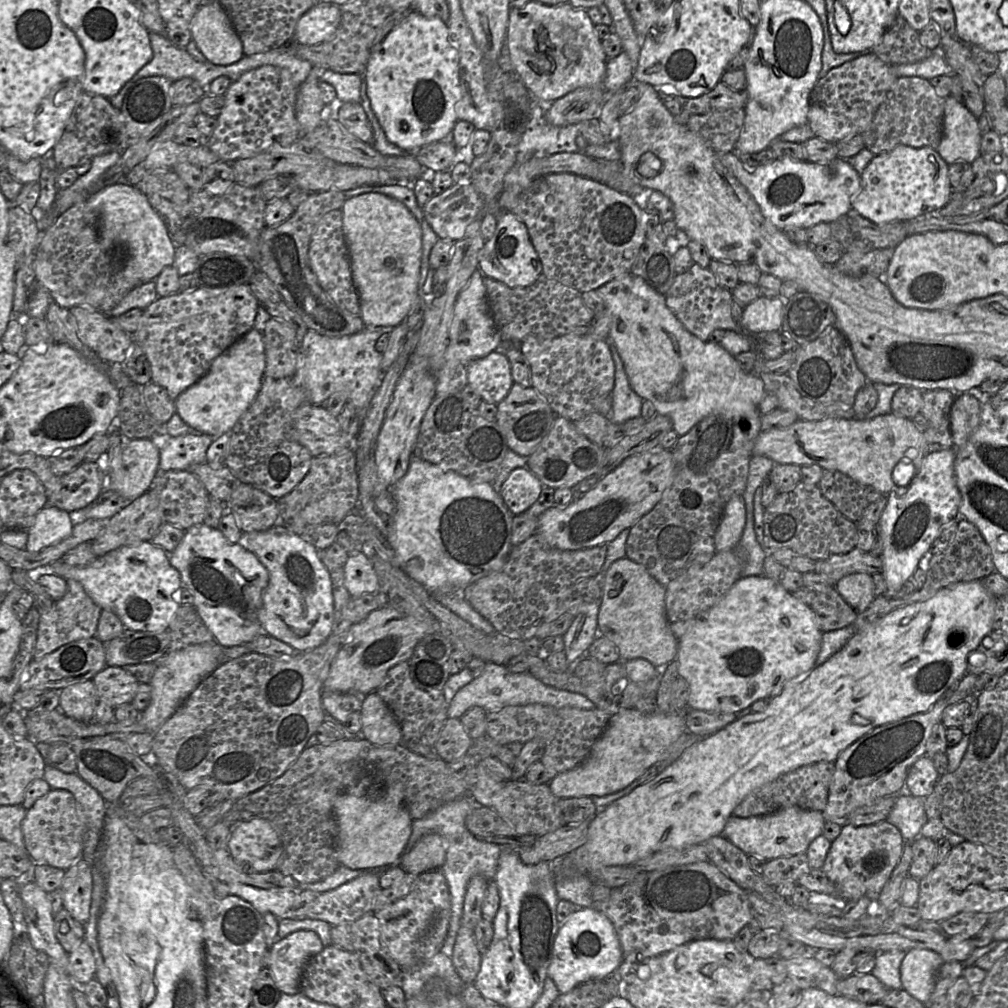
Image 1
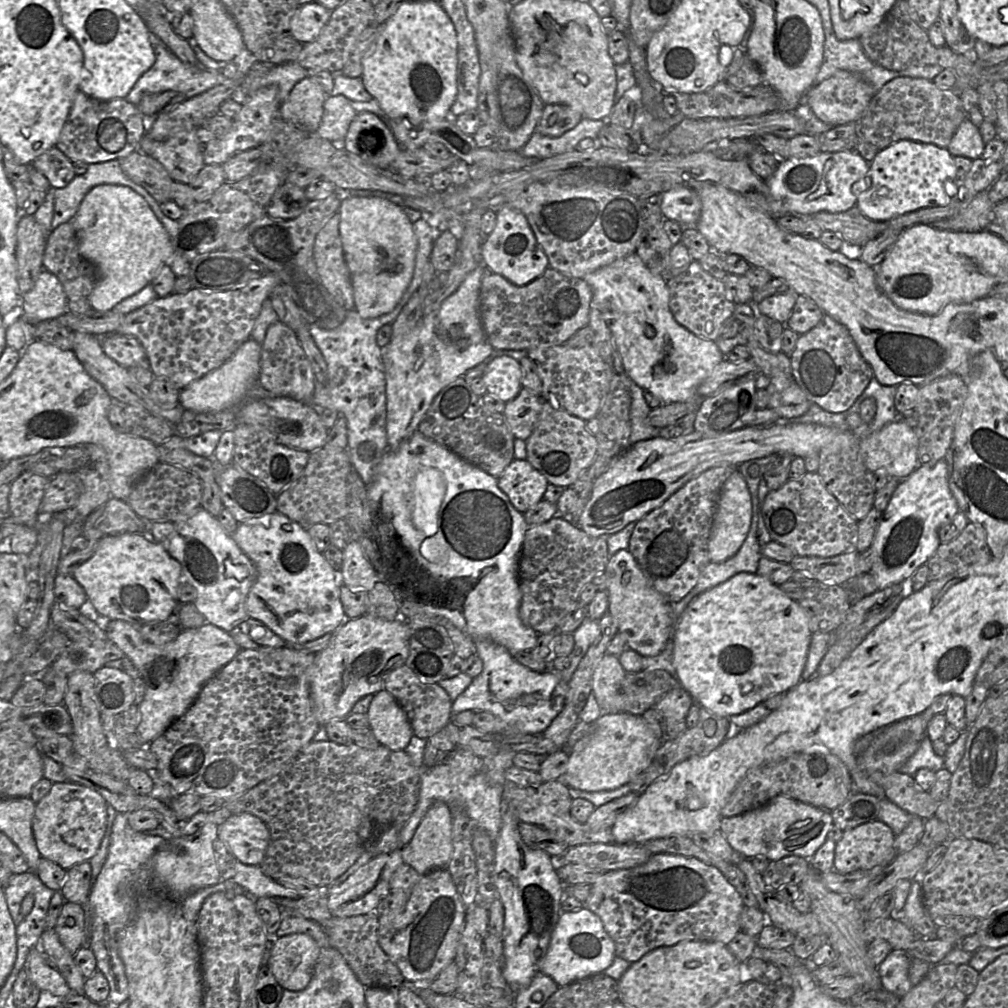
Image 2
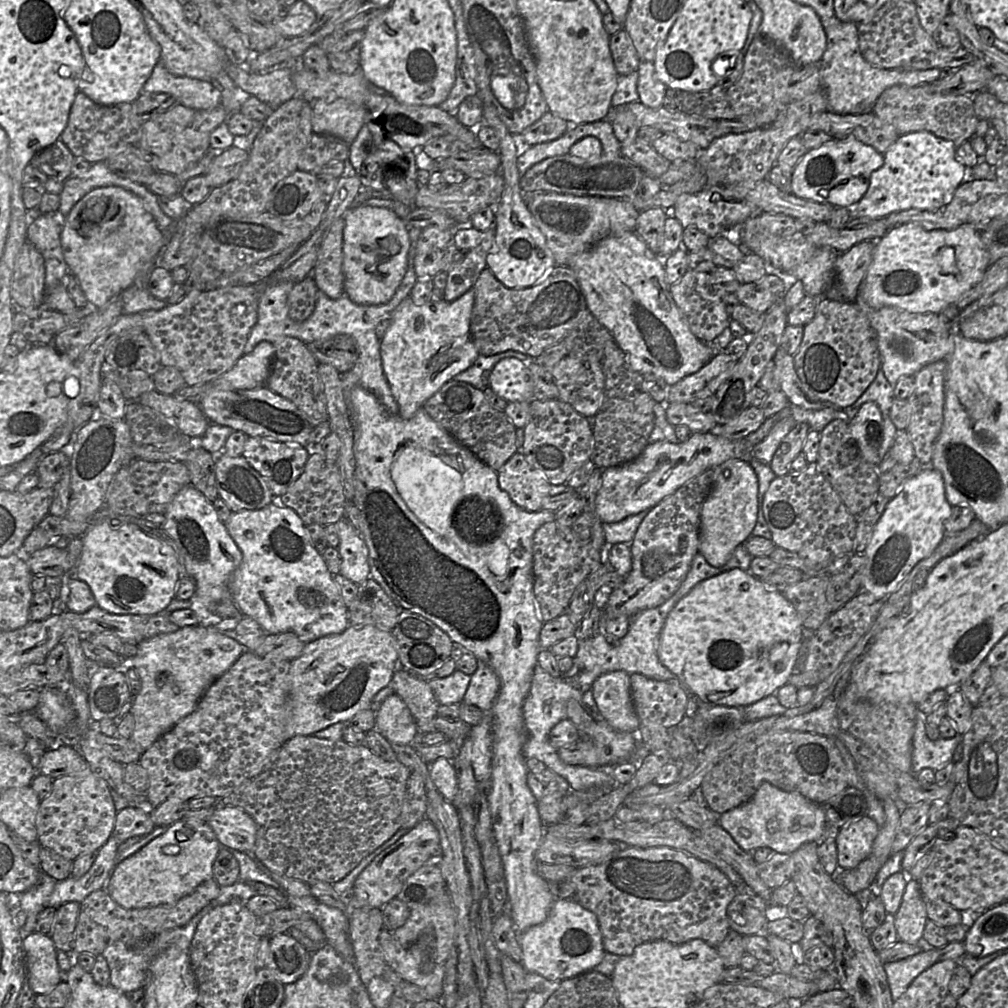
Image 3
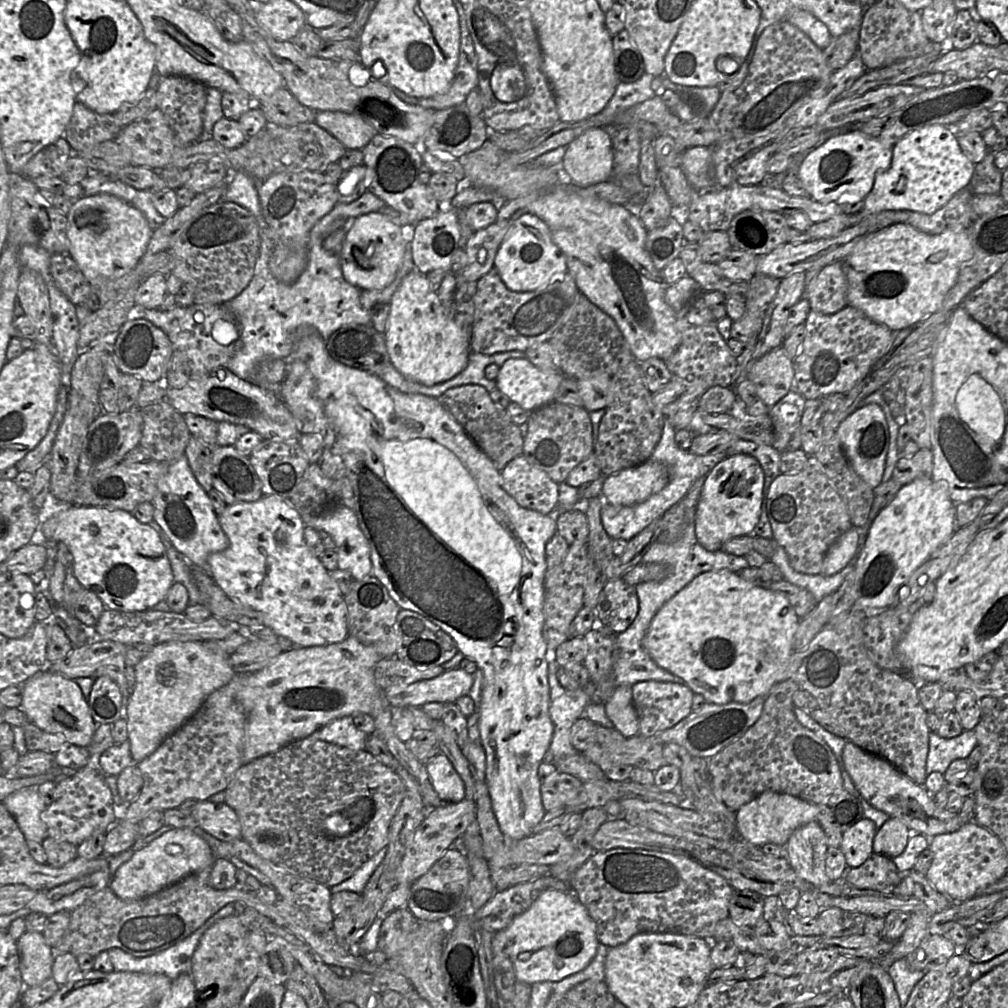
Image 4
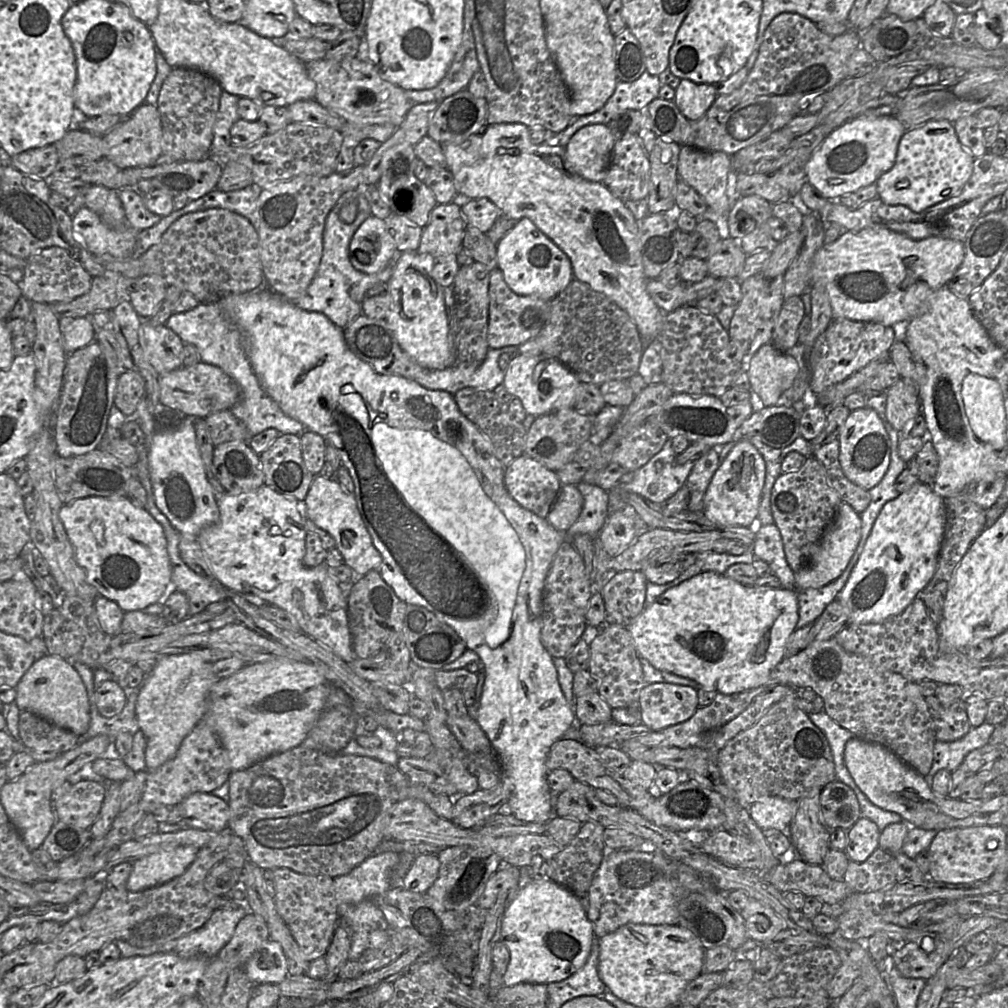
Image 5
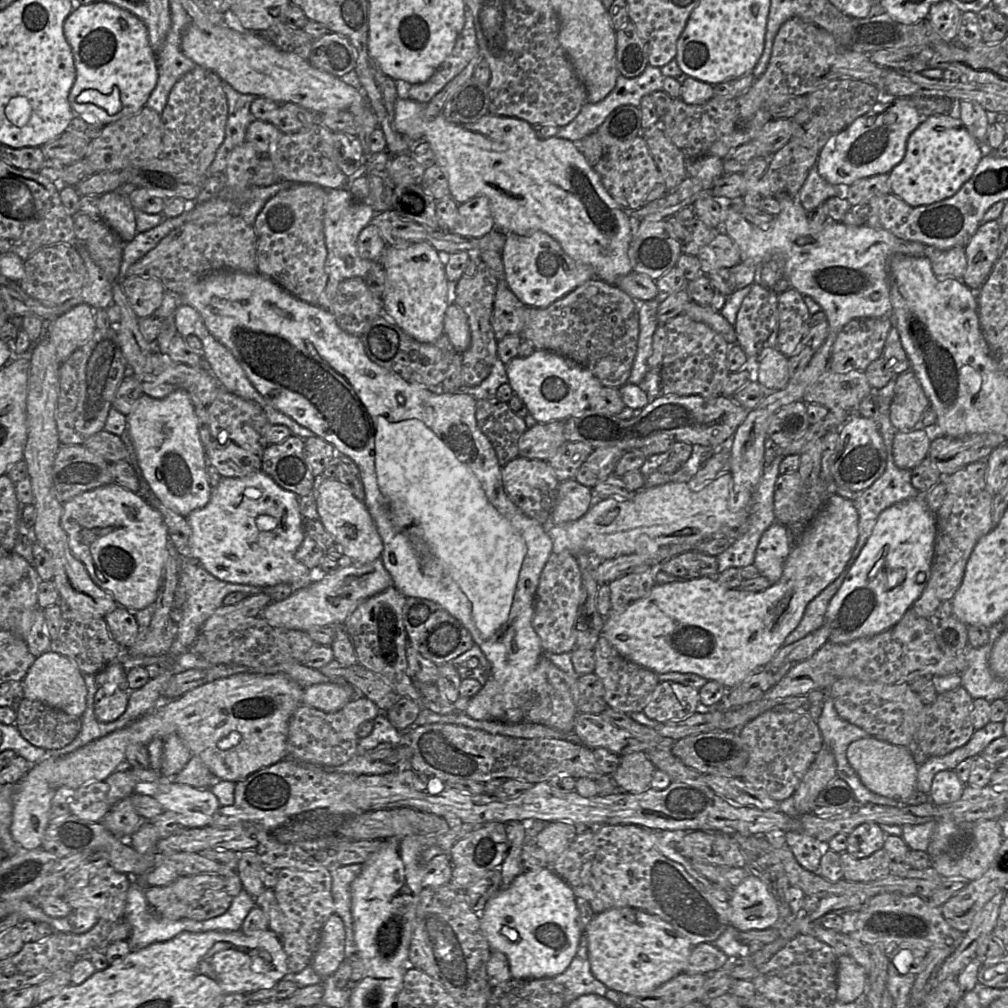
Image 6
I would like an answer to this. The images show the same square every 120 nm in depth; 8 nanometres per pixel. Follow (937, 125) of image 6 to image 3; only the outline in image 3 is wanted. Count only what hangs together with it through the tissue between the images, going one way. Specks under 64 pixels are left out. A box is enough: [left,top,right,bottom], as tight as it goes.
[851,131,968,219]

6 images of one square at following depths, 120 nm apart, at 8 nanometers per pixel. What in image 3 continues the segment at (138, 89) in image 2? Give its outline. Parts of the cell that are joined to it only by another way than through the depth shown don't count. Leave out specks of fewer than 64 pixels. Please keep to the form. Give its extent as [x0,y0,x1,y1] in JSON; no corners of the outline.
[143,60,220,110]

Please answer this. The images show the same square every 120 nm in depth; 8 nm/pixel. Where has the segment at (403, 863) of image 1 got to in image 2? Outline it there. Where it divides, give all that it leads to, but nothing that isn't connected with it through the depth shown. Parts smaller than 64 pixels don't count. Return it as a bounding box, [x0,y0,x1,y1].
[402,800,452,875]

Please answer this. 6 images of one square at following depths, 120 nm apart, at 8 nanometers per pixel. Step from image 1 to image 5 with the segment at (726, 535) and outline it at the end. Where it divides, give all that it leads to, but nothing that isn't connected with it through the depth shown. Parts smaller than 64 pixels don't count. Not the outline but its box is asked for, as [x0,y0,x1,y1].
[703,438,766,527]

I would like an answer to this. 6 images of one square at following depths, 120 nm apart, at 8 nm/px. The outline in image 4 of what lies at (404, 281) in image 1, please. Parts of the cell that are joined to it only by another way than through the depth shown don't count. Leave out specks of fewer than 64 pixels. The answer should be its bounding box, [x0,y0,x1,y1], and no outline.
[340,213,405,290]

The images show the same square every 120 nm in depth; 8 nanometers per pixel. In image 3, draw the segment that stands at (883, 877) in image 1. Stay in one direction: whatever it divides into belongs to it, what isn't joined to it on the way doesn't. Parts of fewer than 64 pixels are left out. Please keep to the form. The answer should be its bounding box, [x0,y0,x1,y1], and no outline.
[835,816,879,871]

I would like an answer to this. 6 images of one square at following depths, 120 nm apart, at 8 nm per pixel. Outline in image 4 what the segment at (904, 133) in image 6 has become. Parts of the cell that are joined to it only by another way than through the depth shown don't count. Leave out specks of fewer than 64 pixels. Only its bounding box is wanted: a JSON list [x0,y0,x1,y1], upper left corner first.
[797,130,893,203]

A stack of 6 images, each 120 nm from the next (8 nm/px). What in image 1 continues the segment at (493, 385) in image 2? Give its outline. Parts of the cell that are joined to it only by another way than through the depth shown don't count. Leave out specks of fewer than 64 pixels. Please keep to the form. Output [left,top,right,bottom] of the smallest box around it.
[467,351,514,404]

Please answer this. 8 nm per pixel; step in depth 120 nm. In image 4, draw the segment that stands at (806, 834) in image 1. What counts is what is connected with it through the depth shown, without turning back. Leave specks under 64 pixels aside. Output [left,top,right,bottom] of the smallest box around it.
[735,790,818,847]

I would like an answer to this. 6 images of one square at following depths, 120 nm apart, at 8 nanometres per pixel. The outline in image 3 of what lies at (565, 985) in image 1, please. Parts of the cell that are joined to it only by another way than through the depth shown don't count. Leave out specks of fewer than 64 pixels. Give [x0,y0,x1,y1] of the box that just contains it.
[518,898,604,981]

